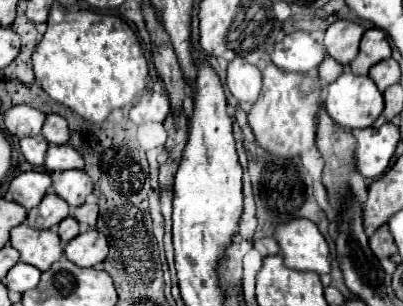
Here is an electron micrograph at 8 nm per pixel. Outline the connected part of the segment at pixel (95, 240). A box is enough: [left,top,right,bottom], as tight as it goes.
[65,231,109,267]

